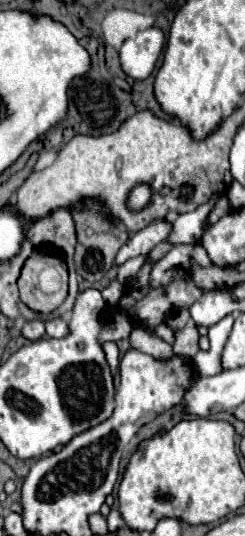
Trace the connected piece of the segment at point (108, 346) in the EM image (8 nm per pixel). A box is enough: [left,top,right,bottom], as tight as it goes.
[102,342,120,374]

